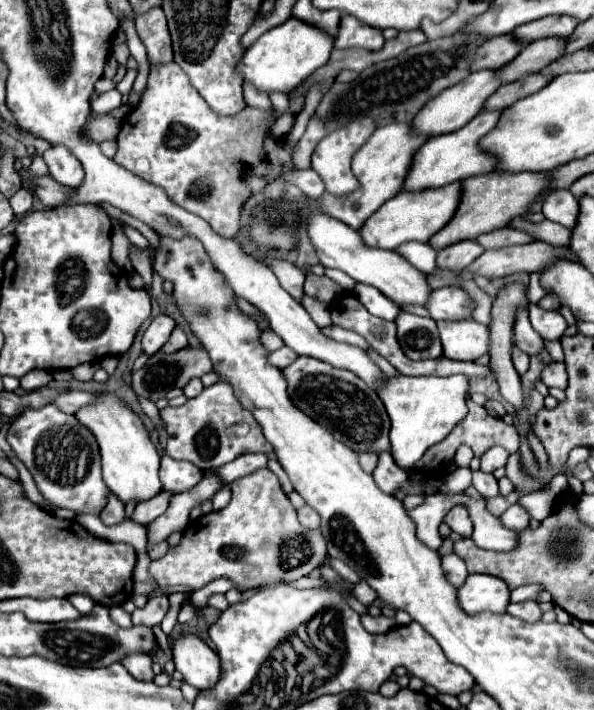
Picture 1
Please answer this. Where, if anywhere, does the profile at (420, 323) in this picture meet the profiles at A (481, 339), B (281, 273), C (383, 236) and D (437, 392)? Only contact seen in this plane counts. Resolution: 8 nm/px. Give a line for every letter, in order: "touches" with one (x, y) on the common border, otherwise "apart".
A: touches (439, 337)
B: apart
C: apart
D: apart

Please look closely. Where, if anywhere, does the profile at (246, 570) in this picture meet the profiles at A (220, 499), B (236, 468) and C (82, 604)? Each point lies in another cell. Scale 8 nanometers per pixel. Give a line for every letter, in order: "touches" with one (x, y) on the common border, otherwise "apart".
A: touches (229, 500)
B: touches (248, 475)
C: apart

